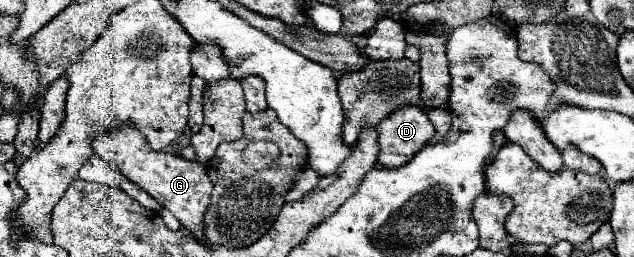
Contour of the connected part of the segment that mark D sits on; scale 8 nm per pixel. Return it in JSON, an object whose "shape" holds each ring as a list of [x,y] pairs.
{"shape":[[[418,107],[394,111],[376,131],[380,143],[378,163],[384,167],[402,167],[434,137],[432,121]]]}

